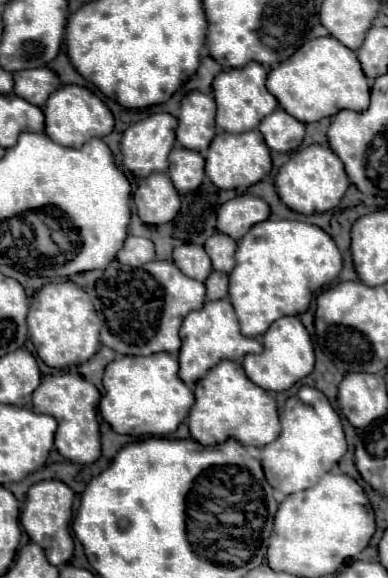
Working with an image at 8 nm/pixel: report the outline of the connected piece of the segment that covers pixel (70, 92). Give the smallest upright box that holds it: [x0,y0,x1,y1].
[44,85,114,147]

